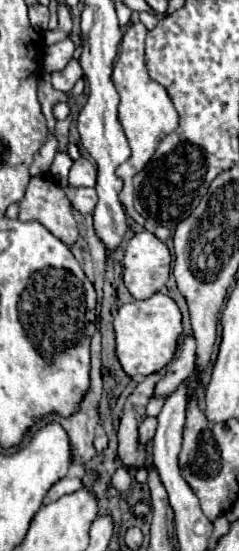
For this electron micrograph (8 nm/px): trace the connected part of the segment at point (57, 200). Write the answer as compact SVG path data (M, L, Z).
M36 176L30 180L28 190L20 200L18 220L36 220L44 224L68 246L78 238L78 224L72 216L72 204L66 198L66 190L54 184L50 176Z

